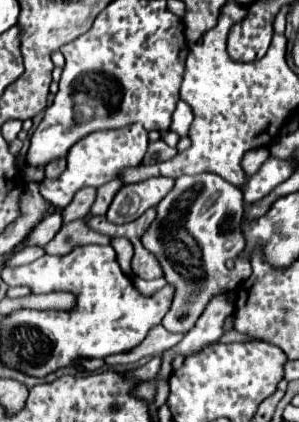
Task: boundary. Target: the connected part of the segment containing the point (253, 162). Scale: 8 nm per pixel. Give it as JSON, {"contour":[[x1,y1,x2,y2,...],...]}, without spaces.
{"contour":[[253,149,243,157,243,171,247,177,251,177,261,167,261,161,265,161,265,157,269,157,267,149]]}

